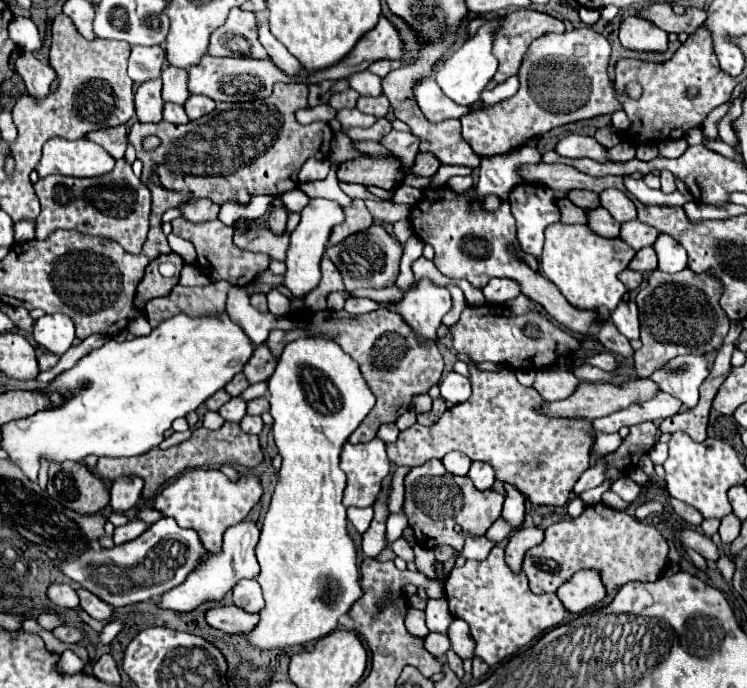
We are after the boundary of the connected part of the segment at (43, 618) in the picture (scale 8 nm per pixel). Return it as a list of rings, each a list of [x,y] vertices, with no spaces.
[[[44,612],[44,614],[40,614],[40,616],[36,618],[36,622],[38,622],[44,630],[54,630],[56,626],[60,626],[60,618],[53,612]]]

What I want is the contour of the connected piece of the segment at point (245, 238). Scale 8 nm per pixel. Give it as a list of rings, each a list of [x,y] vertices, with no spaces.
[[[288,214],[288,234],[286,236],[274,236],[268,228],[260,226],[260,224],[250,224],[246,234],[234,234],[234,244],[240,250],[248,250],[248,252],[260,252],[270,256],[272,260],[284,260],[286,258],[286,250],[288,250],[288,238],[290,238],[290,230],[294,230],[298,226],[300,214]]]

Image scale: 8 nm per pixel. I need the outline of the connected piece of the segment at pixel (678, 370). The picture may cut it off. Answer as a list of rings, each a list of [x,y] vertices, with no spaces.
[[[678,356],[650,378],[656,380],[664,392],[682,400],[686,408],[694,408],[698,404],[698,388],[706,376],[708,362],[704,356]]]

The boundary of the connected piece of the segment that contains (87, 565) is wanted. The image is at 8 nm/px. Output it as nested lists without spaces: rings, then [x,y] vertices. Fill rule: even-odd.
[[[160,518],[132,542],[100,552],[88,550],[80,554],[78,560],[66,560],[62,564],[62,572],[82,588],[94,592],[98,598],[118,608],[158,598],[164,592],[176,588],[188,578],[190,572],[198,568],[202,556],[206,554],[208,550],[200,542],[198,532],[192,528],[180,528],[174,518]]]

